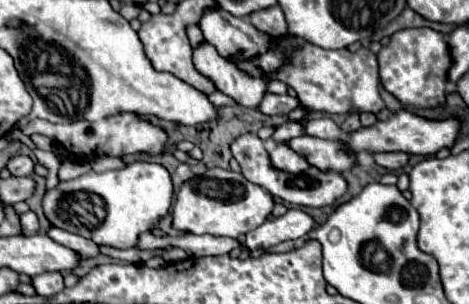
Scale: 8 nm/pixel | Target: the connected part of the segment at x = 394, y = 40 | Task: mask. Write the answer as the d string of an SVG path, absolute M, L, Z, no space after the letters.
M408 28L392 34L390 44L378 52L382 86L406 106L438 106L446 94L446 70L450 68L448 44L430 28Z

